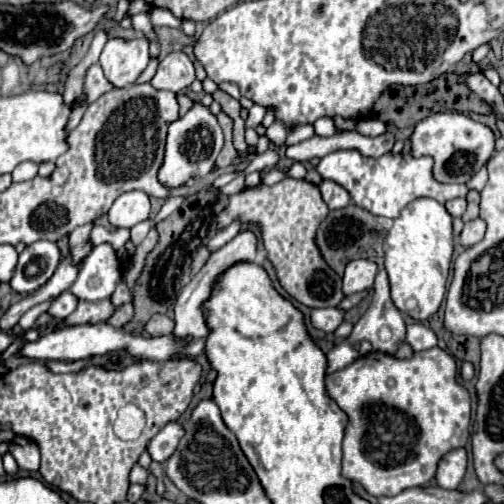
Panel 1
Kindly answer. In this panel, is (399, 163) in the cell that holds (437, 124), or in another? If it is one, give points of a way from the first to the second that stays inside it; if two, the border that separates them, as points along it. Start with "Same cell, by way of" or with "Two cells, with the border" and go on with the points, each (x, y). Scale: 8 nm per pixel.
Two cells, with the border (411, 152), (413, 156), (430, 156), (434, 160), (432, 175), (435, 177), (435, 180), (438, 180), (440, 183), (466, 184)

